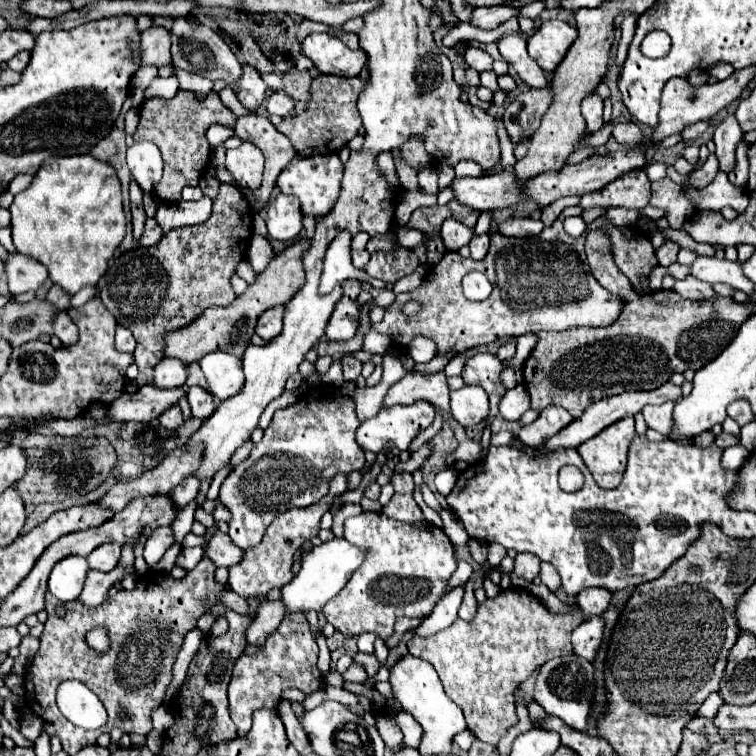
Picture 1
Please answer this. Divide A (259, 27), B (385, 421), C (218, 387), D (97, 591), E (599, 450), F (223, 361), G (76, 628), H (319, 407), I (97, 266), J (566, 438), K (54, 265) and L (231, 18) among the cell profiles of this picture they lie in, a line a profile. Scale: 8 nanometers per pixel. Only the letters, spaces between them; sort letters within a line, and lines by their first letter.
A L
B
C F
D
E
G
H
I K
J

